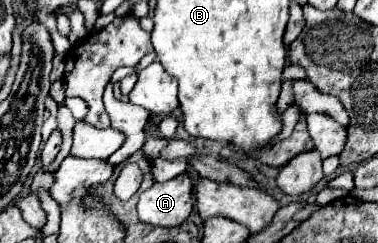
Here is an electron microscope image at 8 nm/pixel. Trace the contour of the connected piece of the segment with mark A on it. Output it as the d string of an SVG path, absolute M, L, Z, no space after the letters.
M181 173L165 183L153 183L139 195L139 219L147 225L175 227L189 219L193 211L193 181Z

